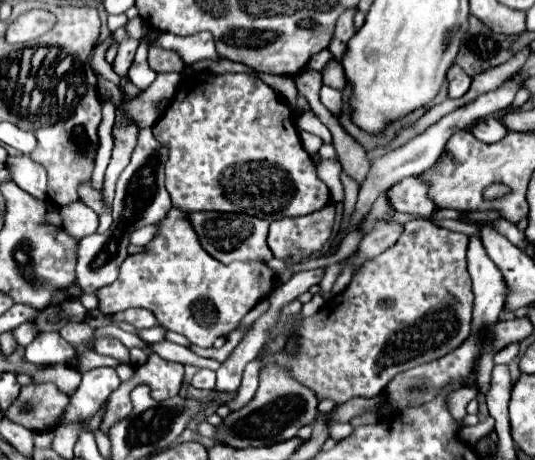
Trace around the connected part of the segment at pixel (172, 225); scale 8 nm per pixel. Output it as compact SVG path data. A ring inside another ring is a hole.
M171 206L167 216L163 220L159 220L155 226L157 226L157 236L143 248L143 252L127 256L125 262L121 264L119 278L113 284L109 284L107 288L101 288L95 292L97 302L99 302L97 308L103 314L117 314L127 308L147 308L155 314L157 322L165 330L183 334L189 342L193 342L201 348L211 348L217 336L233 332L241 324L243 316L257 302L267 298L267 294L271 294L271 290L275 290L277 274L269 268L269 264L233 262L233 264L225 266L225 264L217 262L213 256L209 256L203 250L187 212Z

